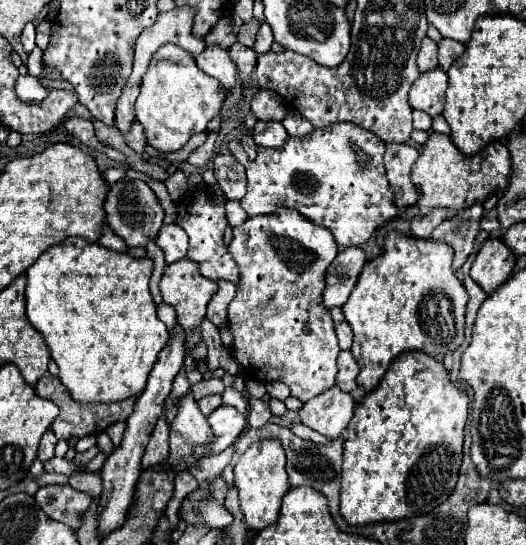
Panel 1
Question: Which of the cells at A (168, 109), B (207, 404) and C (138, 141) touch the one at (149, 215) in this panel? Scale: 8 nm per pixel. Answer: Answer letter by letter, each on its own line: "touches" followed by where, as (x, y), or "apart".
A: apart
B: apart
C: apart

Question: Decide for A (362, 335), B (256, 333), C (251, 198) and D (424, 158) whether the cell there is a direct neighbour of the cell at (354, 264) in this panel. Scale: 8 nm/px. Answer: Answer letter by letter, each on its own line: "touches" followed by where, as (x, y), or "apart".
A: touches (354, 284)
B: touches (325, 281)
C: touches (349, 246)
D: apart

